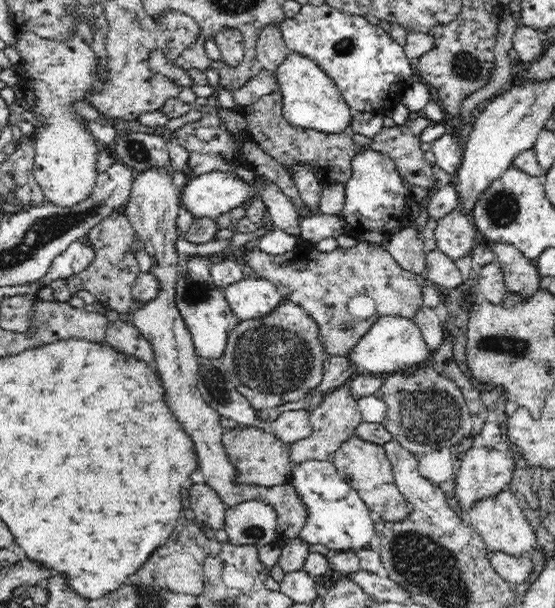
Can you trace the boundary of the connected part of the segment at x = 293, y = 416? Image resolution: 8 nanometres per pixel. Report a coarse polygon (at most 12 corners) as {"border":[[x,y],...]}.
{"border":[[305,409],[280,412],[269,430],[291,445],[313,433]]}

